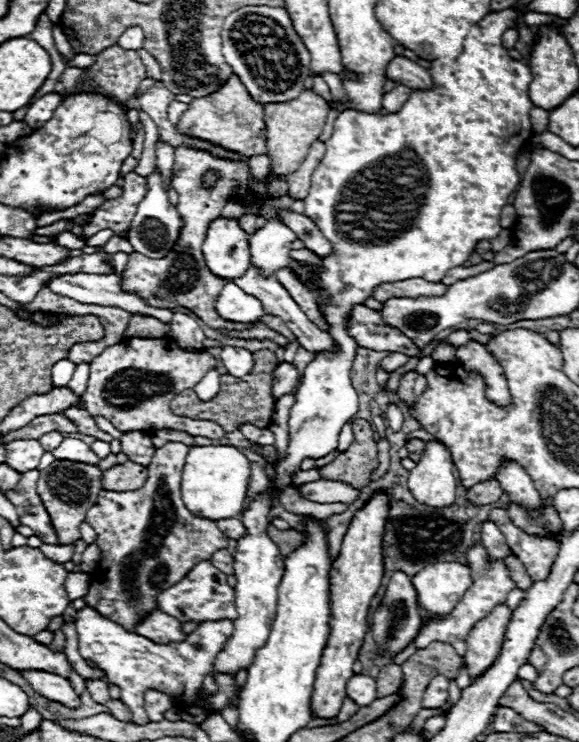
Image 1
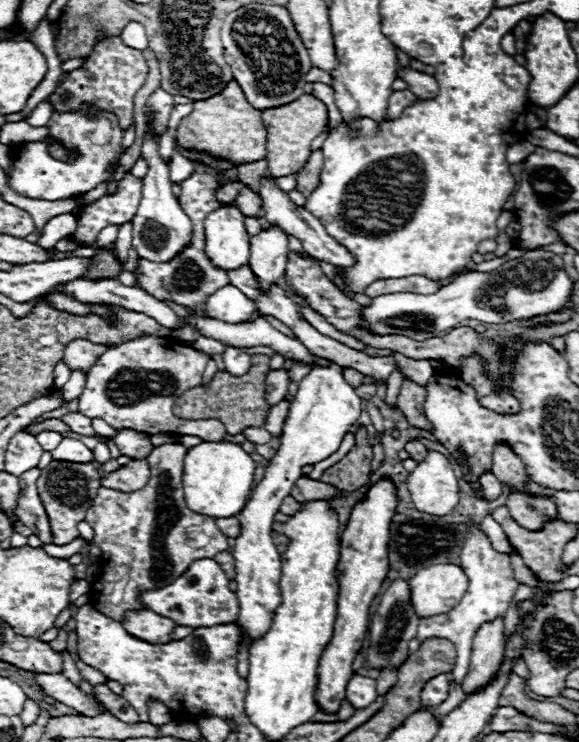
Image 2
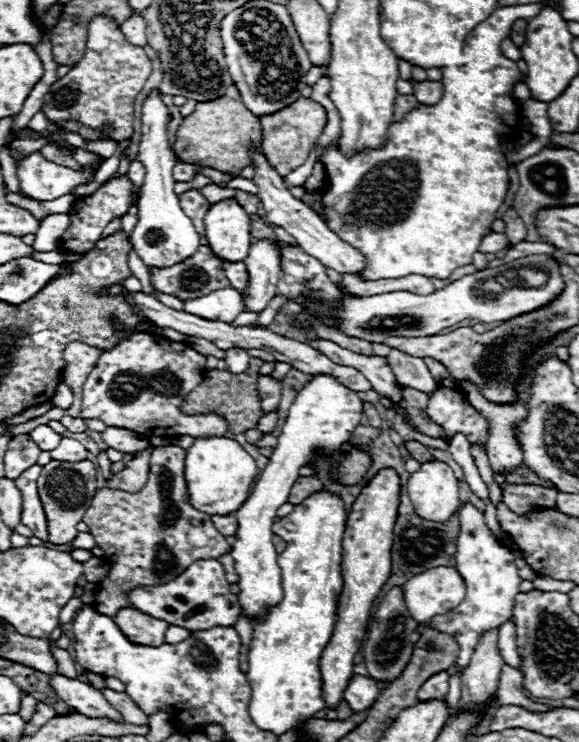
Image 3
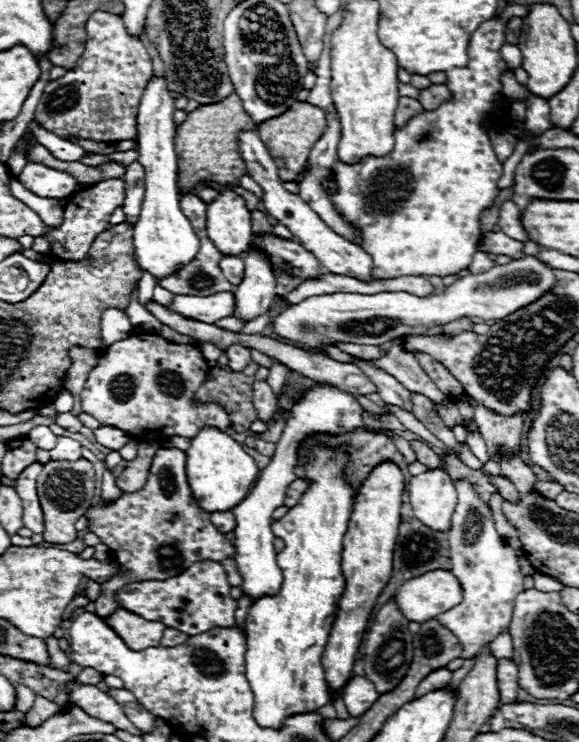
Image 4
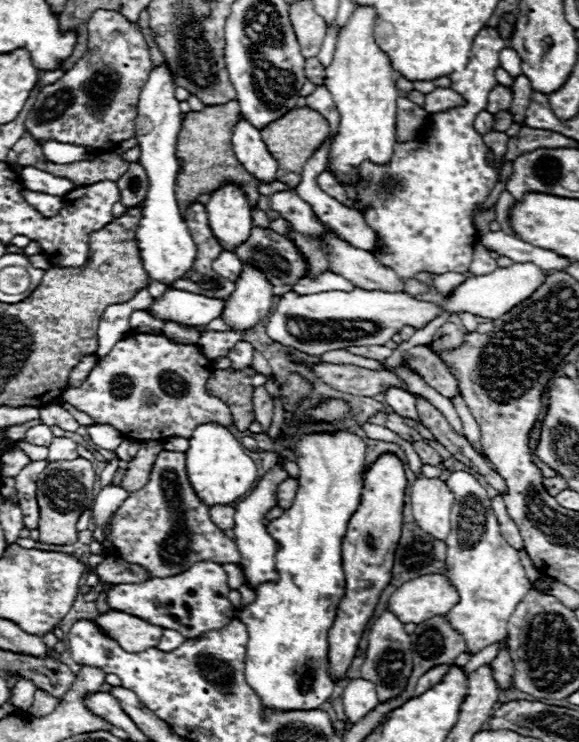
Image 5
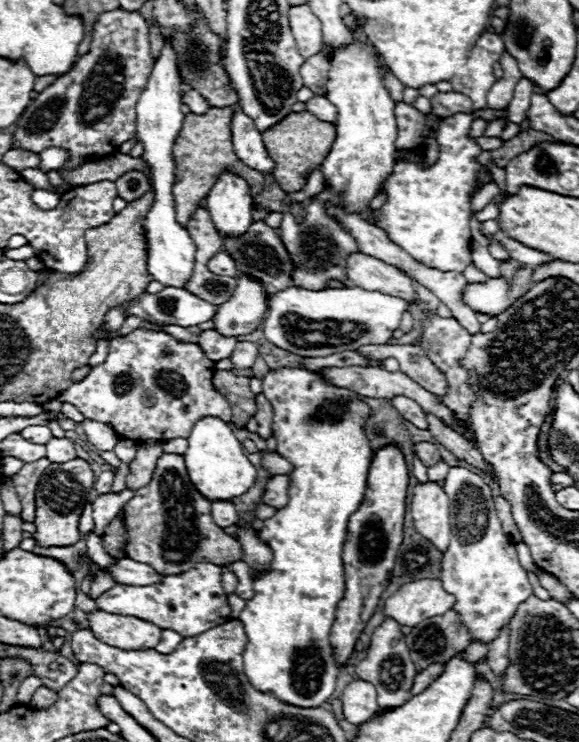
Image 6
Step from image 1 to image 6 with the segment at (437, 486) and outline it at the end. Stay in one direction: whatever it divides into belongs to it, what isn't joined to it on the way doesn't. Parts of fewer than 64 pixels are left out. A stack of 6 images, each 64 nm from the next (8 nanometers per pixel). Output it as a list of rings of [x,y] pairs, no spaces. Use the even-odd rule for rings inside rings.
[[[436,482],[418,484],[412,494],[414,528],[444,554],[450,542],[450,498]]]

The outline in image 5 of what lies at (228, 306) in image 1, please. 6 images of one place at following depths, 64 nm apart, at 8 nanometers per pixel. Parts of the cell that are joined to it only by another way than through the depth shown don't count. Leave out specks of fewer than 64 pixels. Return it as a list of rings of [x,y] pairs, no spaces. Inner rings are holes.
[[[168,288],[160,298],[154,298],[146,312],[164,322],[176,322],[182,326],[208,324],[224,310],[224,300],[206,298],[200,294]]]

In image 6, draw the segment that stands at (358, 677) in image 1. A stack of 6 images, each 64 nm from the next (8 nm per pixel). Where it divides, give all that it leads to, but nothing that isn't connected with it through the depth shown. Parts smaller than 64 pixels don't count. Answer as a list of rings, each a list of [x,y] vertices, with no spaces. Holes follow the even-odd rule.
[[[364,680],[350,682],[344,688],[340,700],[344,708],[344,718],[350,724],[368,722],[372,716],[380,712],[380,706],[376,702],[376,688]]]

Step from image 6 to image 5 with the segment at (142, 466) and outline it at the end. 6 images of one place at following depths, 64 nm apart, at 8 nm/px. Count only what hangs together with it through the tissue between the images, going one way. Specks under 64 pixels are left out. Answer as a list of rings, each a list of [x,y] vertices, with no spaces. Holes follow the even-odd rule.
[[[142,442],[138,454],[134,460],[128,462],[128,472],[122,480],[122,488],[128,492],[140,490],[148,480],[150,480],[150,472],[152,472],[152,464],[156,460],[156,456],[162,452],[162,444],[160,442]]]

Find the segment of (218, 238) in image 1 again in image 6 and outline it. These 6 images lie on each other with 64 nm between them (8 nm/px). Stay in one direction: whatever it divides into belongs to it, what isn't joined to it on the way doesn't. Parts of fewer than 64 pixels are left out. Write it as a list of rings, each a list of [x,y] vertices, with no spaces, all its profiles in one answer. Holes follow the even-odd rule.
[[[222,172],[206,196],[206,210],[222,236],[246,232],[252,224],[252,208],[250,186],[232,172]]]

